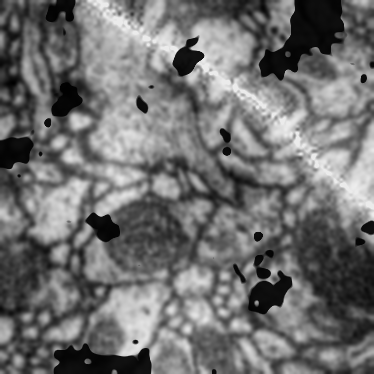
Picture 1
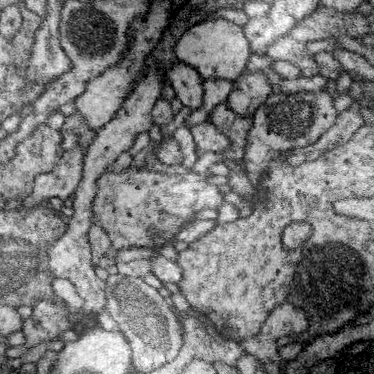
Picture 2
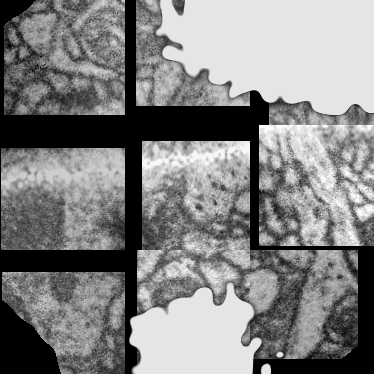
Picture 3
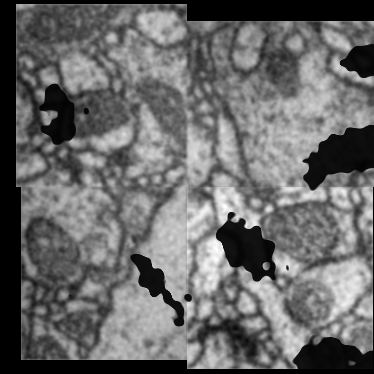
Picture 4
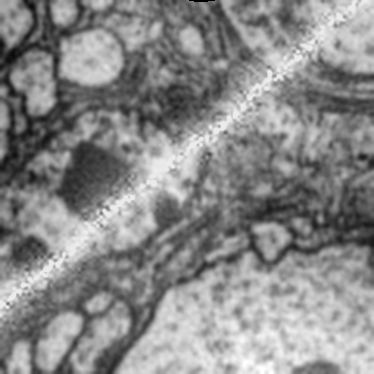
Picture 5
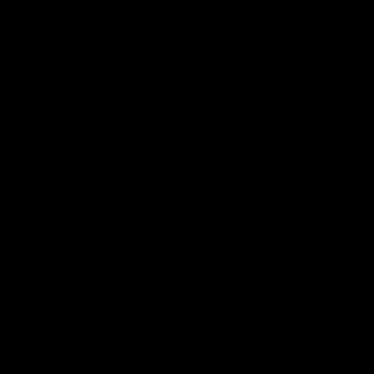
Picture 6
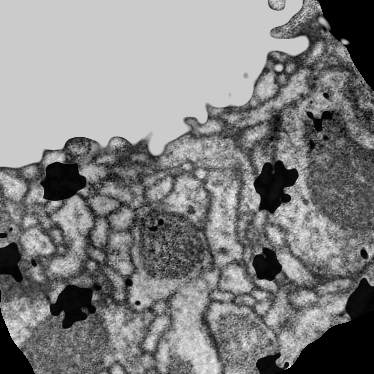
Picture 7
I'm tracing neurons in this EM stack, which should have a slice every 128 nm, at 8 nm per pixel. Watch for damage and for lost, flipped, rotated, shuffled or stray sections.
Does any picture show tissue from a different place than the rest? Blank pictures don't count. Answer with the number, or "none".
5

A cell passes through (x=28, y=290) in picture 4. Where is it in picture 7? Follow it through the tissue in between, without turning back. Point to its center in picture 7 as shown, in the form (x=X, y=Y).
(x=224, y=185)

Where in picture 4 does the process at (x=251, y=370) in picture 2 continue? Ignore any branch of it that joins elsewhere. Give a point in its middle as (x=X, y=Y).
(x=72, y=306)

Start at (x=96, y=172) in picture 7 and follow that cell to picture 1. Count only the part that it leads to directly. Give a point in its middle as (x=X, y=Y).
(x=81, y=119)

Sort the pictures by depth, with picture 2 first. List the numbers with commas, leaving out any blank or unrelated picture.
2, 3, 7, 1, 4

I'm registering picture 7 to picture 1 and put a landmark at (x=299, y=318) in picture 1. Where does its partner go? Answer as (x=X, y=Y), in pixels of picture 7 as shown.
(x=334, y=252)

